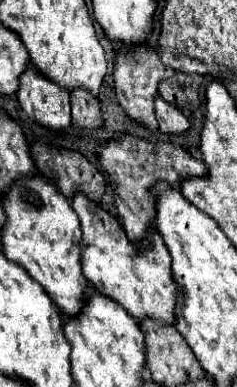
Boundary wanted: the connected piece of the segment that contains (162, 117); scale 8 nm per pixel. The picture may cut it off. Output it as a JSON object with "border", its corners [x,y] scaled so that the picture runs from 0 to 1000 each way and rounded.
{"border":[[[679,243],[654,248],[654,300],[662,300],[679,341],[755,346],[755,341],[781,341],[797,331],[797,315],[789,315],[781,295],[764,289],[764,279],[705,264]]]}

